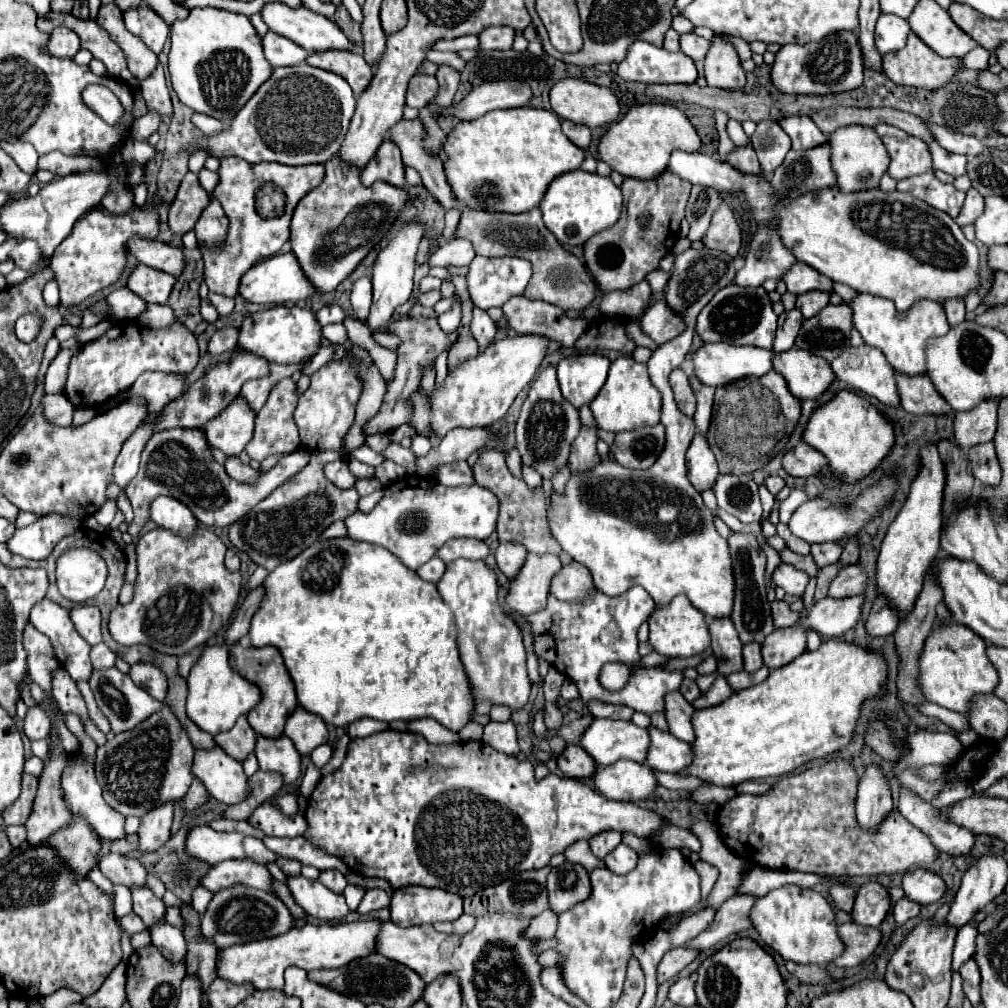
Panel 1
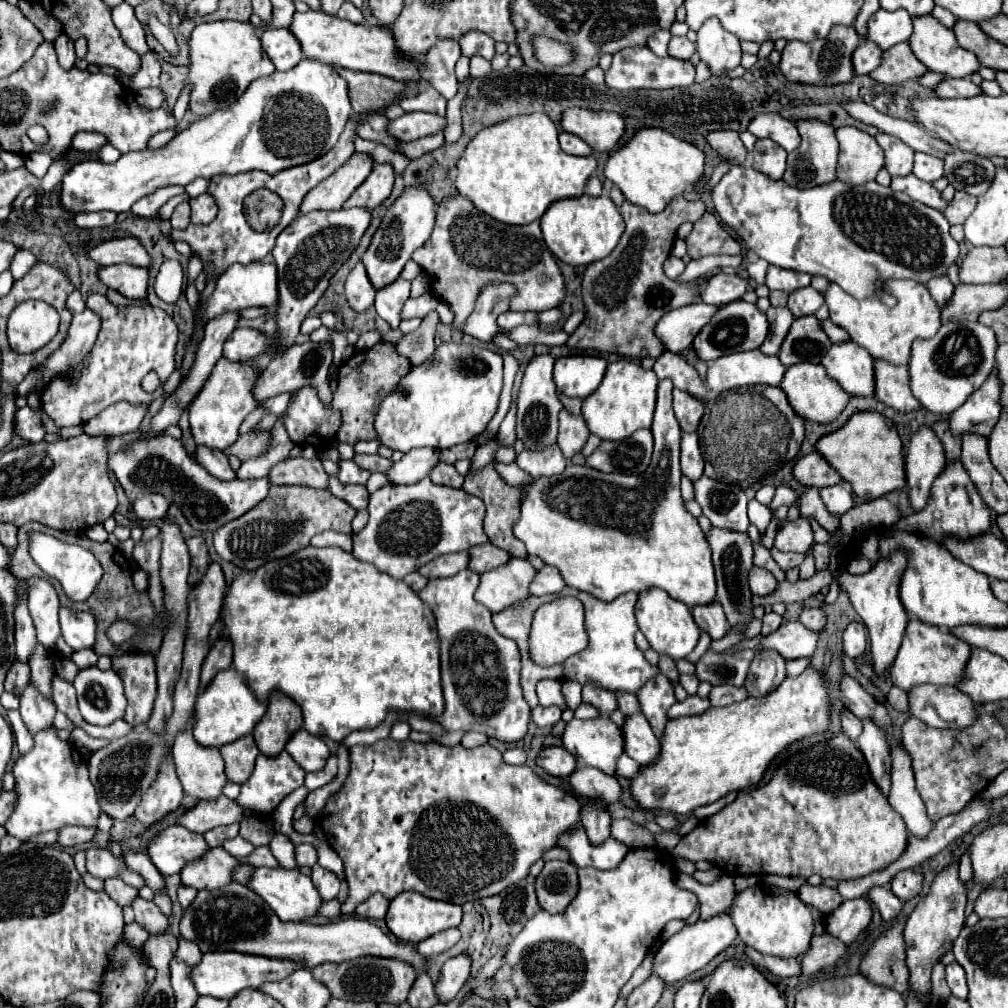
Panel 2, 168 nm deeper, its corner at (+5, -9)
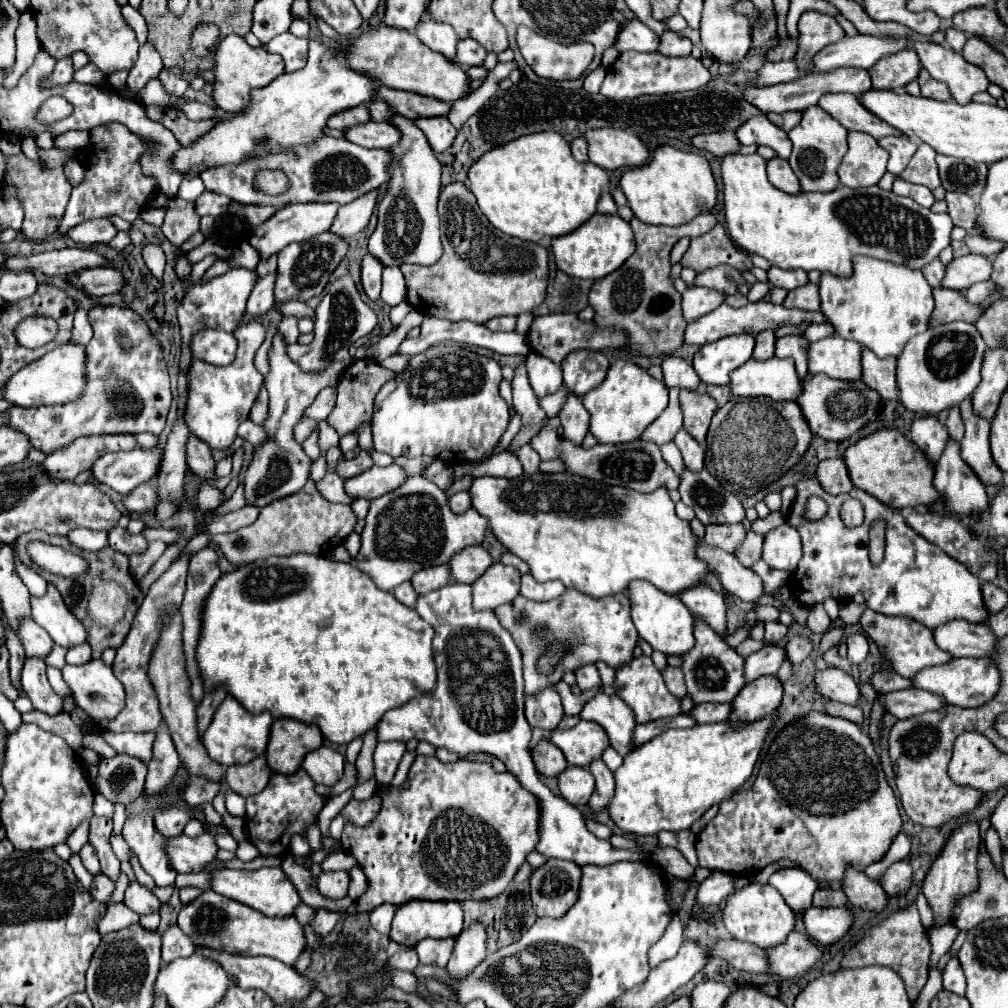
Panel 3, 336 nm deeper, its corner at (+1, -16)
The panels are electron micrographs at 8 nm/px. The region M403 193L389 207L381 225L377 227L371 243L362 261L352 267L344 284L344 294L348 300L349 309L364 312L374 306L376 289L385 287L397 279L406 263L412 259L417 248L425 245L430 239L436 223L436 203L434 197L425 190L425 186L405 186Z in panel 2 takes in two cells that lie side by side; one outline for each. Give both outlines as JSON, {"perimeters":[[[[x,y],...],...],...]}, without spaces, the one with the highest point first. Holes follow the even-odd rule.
{"perimeters":[[[[405,186],[404,188],[401,196],[387,207],[387,213],[381,219],[381,225],[377,227],[362,257],[366,273],[373,288],[376,289],[393,283],[400,276],[404,265],[412,259],[413,252],[430,239],[436,223],[437,205],[434,197],[425,190],[425,186]]],[[[362,261],[356,263],[349,276],[347,276],[344,284],[344,294],[348,300],[349,309],[364,312],[374,306],[376,288],[373,288]]]]}

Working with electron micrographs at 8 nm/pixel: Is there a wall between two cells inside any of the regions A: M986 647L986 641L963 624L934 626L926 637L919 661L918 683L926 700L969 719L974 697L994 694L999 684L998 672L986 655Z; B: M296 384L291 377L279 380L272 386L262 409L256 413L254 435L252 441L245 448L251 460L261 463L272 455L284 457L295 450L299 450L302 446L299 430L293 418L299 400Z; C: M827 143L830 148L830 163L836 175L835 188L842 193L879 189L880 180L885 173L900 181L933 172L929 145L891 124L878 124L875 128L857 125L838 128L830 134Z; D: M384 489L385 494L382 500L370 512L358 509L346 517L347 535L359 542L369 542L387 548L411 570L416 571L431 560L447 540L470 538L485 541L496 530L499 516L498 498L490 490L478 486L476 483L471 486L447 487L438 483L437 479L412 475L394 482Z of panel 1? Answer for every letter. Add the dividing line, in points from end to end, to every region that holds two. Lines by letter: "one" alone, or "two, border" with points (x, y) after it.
A: one
B: one
C: two, border (875, 128), (874, 131), (890, 159), (887, 172)
D: one

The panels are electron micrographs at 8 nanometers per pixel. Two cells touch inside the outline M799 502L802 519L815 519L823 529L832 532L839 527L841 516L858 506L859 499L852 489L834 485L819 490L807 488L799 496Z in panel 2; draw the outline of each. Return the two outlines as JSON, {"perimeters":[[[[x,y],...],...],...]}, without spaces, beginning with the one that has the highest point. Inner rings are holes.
{"perimeters":[[[[841,485],[820,488],[818,491],[825,508],[834,517],[841,518],[847,511],[859,504],[859,499],[857,499],[852,489],[846,489]]],[[[807,488],[799,496],[799,502],[800,516],[805,521],[815,519],[827,532],[835,531],[839,527],[840,517],[834,517],[827,511],[816,488]]]]}

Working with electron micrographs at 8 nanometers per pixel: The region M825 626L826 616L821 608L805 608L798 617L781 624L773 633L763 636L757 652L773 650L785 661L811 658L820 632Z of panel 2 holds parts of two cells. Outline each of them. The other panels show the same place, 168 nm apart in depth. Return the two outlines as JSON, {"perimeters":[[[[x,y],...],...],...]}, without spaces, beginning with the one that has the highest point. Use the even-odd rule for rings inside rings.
{"perimeters":[[[[805,608],[796,618],[799,623],[813,632],[820,633],[826,626],[825,612],[821,608]]],[[[792,618],[781,624],[773,633],[763,636],[759,647],[757,647],[757,652],[773,650],[785,661],[802,657],[811,658],[816,649],[819,635],[820,633],[813,632],[799,623],[797,618]]]]}

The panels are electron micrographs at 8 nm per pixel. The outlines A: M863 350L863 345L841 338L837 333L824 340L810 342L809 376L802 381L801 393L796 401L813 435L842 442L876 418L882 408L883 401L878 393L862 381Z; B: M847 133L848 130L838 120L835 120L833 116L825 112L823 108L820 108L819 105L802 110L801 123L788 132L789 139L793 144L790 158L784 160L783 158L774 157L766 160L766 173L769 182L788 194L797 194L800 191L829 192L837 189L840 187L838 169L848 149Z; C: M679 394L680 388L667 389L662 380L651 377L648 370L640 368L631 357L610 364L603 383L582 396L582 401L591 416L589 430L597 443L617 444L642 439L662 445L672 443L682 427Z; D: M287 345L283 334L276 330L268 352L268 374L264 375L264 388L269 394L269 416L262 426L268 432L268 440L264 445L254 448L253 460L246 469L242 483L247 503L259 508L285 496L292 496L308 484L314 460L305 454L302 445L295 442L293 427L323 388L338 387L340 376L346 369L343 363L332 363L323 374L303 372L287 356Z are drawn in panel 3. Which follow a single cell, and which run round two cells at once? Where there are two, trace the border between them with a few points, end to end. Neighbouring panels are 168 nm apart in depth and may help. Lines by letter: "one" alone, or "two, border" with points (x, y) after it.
A: two, border (809, 376), (811, 374), (824, 374), (835, 379), (861, 381)
B: two, border (788, 160), (789, 167), (798, 179), (802, 190)
C: two, border (668, 389), (667, 404), (640, 435), (641, 438)
D: one

